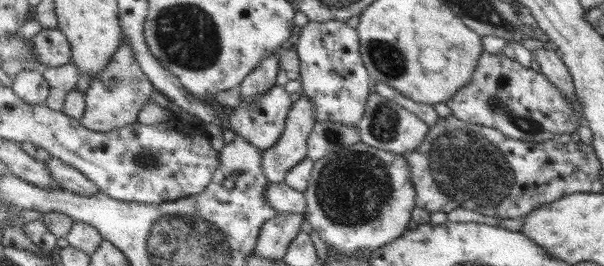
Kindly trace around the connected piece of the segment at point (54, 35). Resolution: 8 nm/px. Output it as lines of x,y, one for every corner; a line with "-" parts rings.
59,28
44,29
31,38
40,70
56,68
71,62
72,49
68,37

